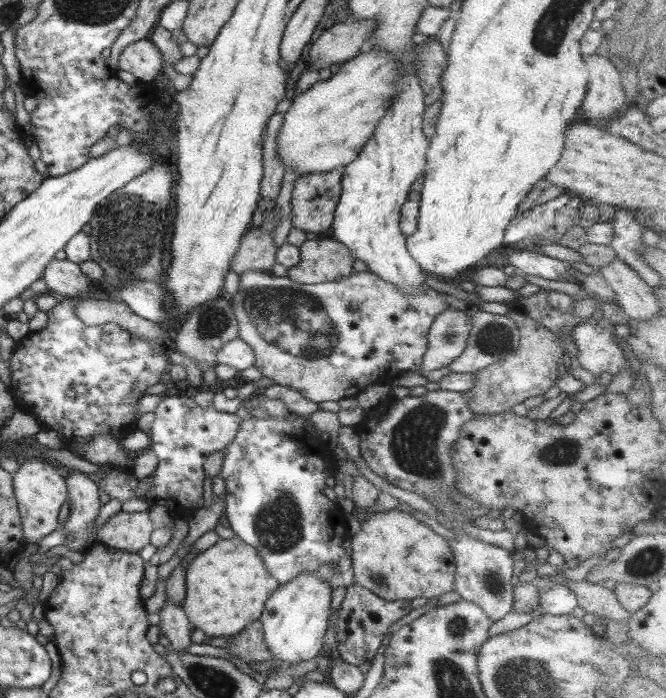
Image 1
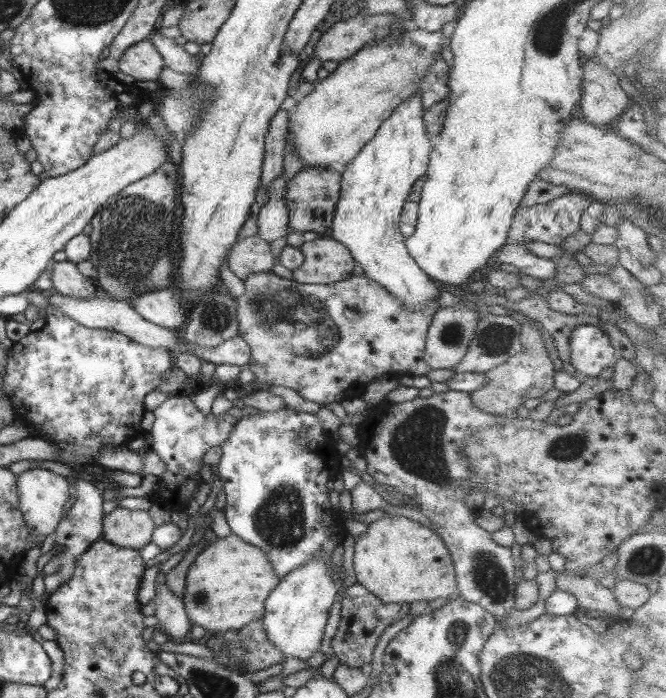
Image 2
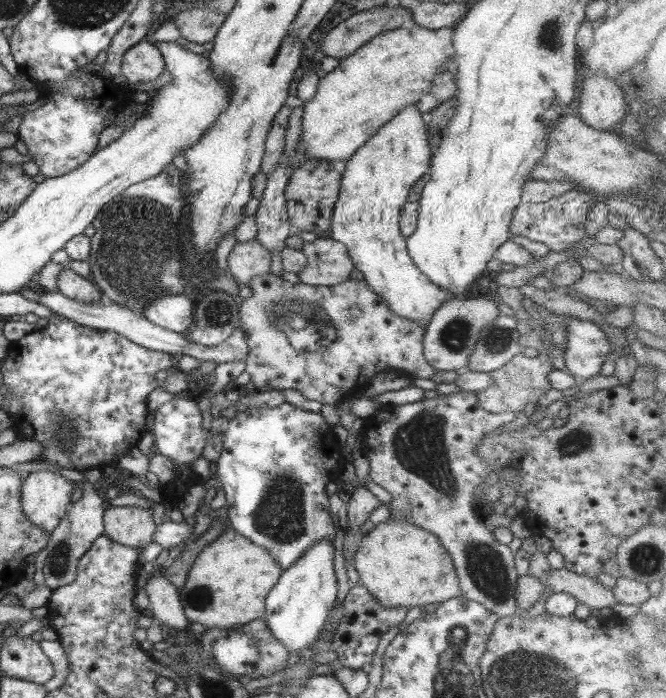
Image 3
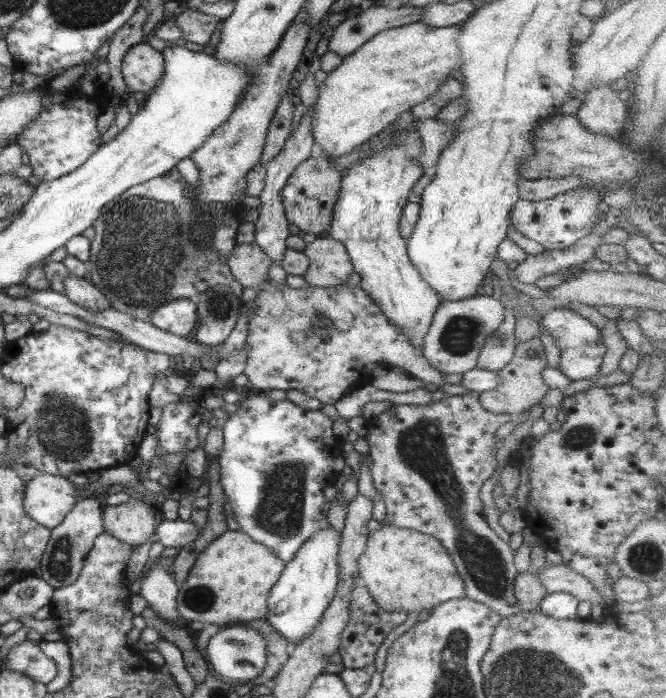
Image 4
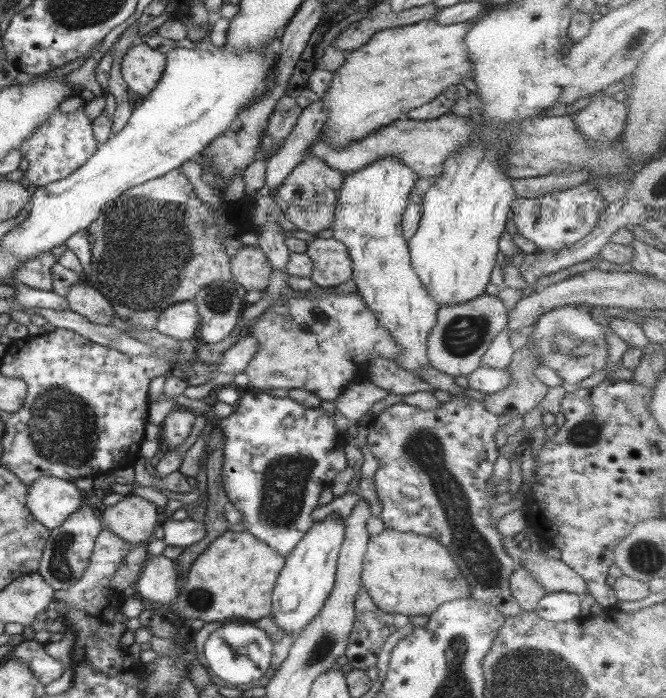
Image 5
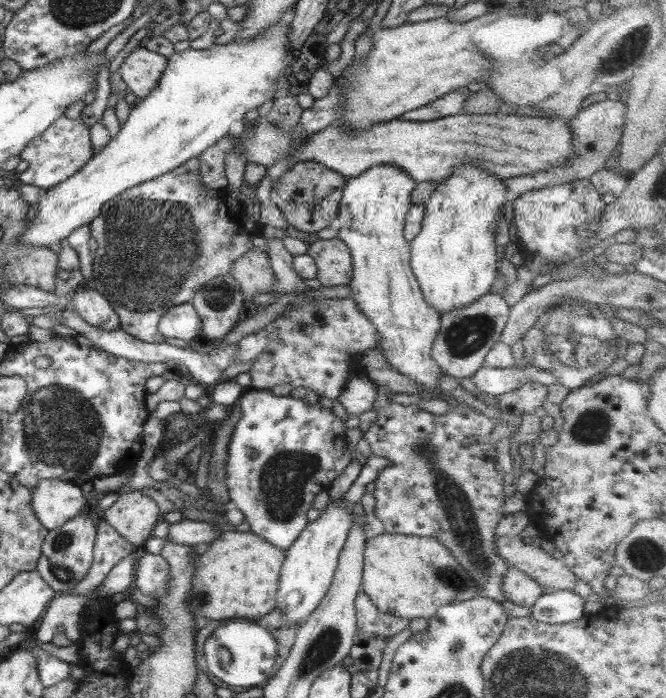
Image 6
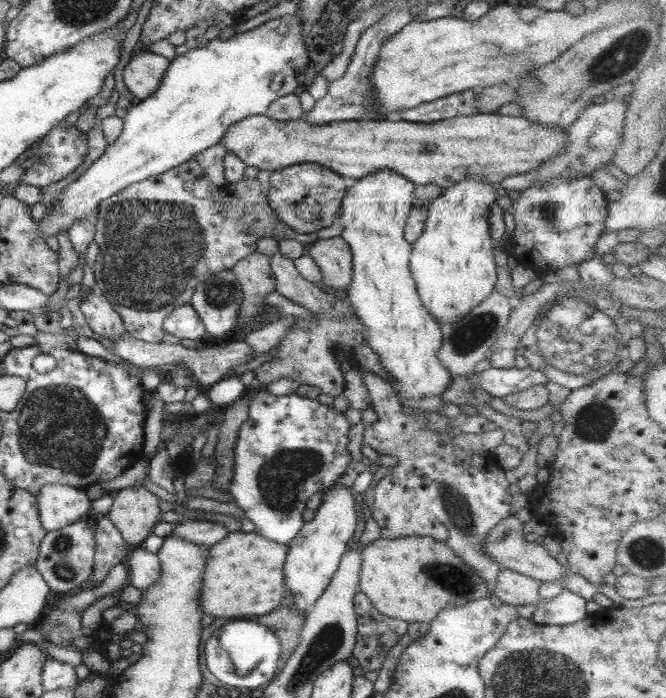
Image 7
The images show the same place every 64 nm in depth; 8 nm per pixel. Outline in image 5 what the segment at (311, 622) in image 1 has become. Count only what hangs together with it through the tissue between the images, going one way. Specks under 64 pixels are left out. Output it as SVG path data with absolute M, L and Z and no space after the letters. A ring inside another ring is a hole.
M331 512L319 521L314 521L301 540L284 557L284 564L277 575L271 593L270 618L286 634L295 636L318 614L335 580L336 560L345 534L344 519Z

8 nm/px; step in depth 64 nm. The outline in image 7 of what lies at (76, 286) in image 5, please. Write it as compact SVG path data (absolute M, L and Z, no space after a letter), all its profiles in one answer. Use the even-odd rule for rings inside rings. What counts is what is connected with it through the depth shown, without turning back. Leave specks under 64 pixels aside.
M96 291L82 298L78 307L85 322L87 322L87 326L95 334L111 340L117 339L119 335L125 333L125 328L117 311L113 310L107 299Z

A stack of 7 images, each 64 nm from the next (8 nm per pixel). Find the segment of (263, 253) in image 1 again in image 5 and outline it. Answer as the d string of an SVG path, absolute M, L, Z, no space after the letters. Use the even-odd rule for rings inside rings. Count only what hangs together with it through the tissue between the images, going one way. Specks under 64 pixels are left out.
M244 245L230 259L230 276L241 292L267 288L272 267L257 246Z

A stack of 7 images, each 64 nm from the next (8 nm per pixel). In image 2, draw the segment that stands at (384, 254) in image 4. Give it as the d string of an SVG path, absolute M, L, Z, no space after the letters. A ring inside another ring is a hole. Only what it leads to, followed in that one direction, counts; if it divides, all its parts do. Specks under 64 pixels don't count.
M419 92L399 103L393 112L381 122L376 134L362 146L360 152L347 165L341 174L339 199L335 204L332 216L331 239L340 242L349 251L354 262L359 263L364 275L381 287L385 287L407 311L417 311L427 305L427 300L437 303L439 287L419 269L419 266L409 257L405 248L405 237L398 227L403 204L414 182L425 175L428 155L432 150L427 139L423 118L423 107Z

